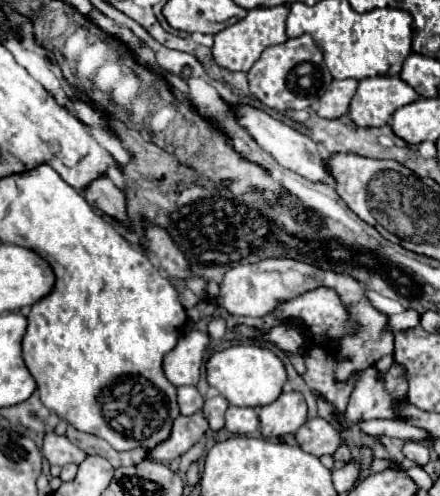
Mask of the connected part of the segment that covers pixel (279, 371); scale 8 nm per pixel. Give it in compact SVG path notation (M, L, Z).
M239 343L229 349L217 351L209 357L205 369L207 383L215 387L231 405L237 407L263 407L273 403L281 395L283 383L287 381L287 373L281 359L273 351L257 343Z

